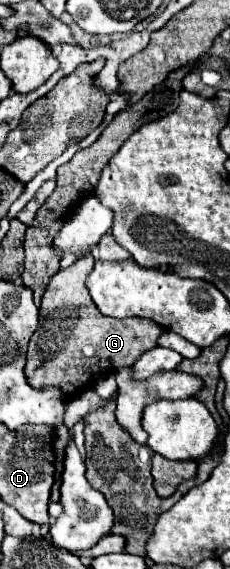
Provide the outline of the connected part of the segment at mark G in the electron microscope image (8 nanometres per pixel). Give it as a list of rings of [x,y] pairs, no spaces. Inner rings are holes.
[[[93,256],[81,258],[69,268],[59,270],[39,306],[39,328],[27,346],[27,364],[25,378],[33,388],[59,388],[65,400],[73,400],[77,394],[91,388],[97,376],[129,366],[135,358],[139,358],[145,350],[157,346],[157,338],[163,332],[155,322],[143,318],[109,318],[103,316],[93,300],[89,298],[85,280],[93,270]],[[91,372],[91,382],[89,382]]]

